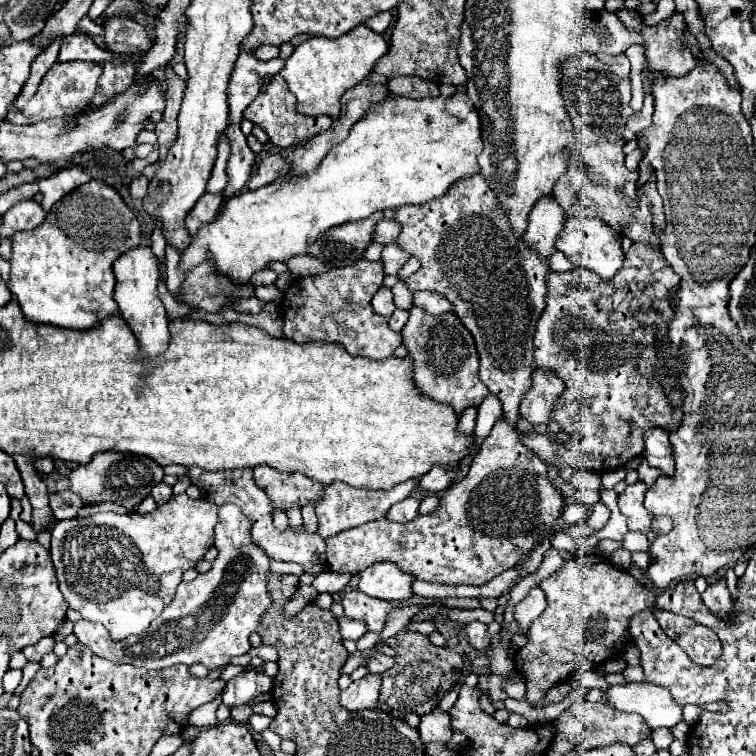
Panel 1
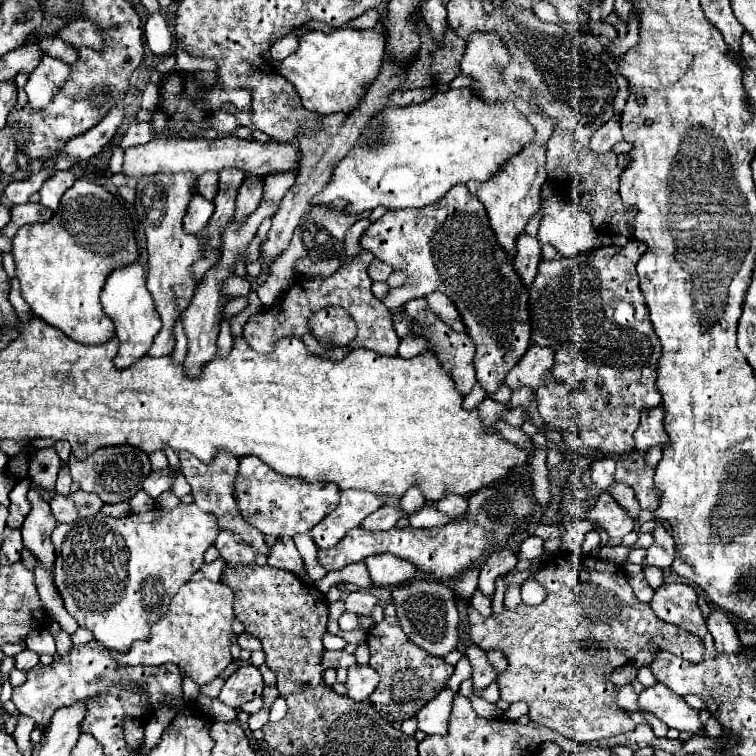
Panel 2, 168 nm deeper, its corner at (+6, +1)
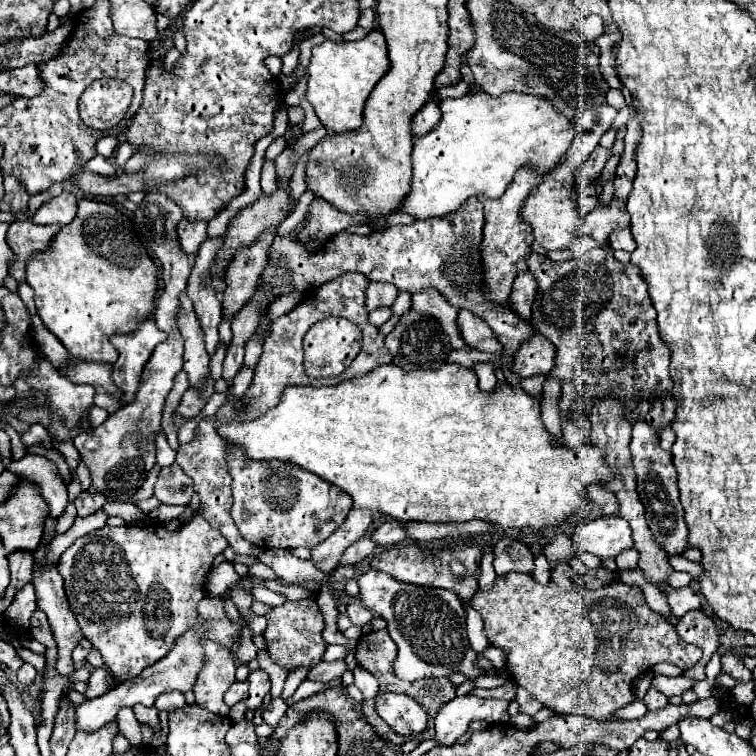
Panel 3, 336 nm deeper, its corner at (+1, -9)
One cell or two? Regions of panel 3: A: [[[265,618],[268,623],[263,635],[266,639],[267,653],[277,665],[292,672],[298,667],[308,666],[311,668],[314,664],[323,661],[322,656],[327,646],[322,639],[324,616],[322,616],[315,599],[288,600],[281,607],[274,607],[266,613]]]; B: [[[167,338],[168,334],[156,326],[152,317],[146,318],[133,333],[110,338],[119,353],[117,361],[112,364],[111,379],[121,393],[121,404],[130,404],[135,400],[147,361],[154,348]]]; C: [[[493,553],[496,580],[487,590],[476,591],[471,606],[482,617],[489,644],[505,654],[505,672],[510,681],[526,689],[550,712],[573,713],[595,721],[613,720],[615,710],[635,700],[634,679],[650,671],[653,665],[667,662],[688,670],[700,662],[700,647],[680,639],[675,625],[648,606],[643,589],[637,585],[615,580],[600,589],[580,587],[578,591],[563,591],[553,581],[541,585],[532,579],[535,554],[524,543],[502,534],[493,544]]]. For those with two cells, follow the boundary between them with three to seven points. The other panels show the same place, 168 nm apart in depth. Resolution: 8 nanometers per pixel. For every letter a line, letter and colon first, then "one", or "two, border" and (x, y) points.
A: one
B: one
C: two, border (497, 575), (510, 571), (524, 572), (530, 575)

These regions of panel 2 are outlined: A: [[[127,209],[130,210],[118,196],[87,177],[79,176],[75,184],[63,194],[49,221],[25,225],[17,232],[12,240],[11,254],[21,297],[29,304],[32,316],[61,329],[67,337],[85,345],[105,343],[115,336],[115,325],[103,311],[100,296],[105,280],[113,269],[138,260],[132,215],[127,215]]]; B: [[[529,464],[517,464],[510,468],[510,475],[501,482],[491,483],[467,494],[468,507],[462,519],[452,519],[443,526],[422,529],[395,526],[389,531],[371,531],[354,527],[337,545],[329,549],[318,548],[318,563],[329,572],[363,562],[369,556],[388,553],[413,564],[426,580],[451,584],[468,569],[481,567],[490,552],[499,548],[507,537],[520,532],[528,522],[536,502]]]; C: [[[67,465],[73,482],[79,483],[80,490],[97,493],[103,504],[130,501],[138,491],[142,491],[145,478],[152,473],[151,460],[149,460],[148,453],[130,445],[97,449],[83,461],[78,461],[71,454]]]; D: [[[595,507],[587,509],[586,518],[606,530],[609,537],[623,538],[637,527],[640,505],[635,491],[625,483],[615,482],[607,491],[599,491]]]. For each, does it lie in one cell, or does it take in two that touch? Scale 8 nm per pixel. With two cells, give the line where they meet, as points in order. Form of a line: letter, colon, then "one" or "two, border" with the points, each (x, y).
A: one
B: one
C: one
D: two, border (607, 490), (621, 505), (635, 520)

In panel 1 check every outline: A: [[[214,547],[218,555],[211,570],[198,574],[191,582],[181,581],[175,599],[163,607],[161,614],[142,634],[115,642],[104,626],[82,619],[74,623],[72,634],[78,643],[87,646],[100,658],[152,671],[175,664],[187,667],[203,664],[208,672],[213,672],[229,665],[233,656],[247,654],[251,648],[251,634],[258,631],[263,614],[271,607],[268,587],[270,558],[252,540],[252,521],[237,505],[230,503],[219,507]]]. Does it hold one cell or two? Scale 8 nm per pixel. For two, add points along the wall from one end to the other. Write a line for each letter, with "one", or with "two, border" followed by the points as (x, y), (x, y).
A: one

